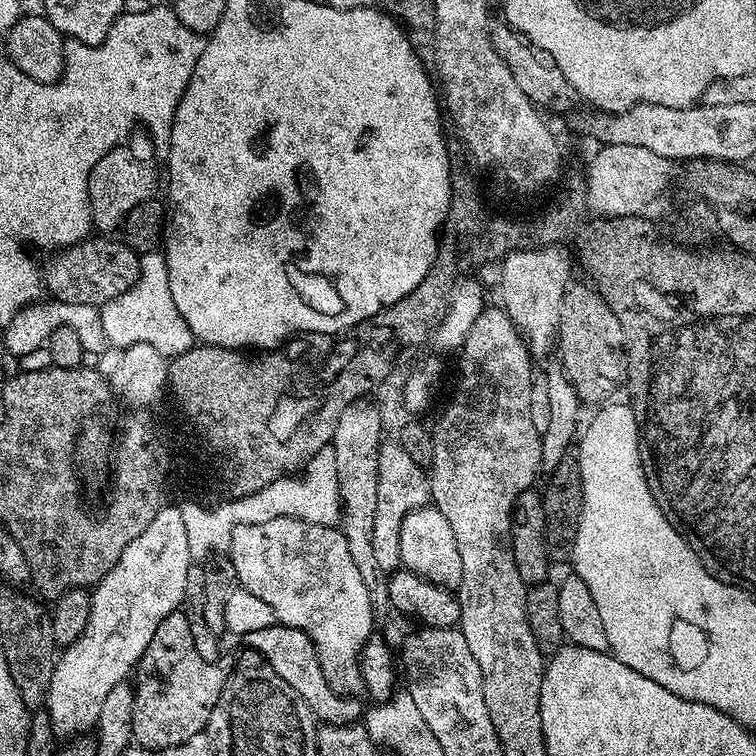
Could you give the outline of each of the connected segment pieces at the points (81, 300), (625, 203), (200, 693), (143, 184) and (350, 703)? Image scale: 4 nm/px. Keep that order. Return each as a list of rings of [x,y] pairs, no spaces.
[[[89,238],[72,245],[70,250],[60,250],[43,269],[44,287],[56,295],[62,304],[90,304],[101,306],[112,298],[130,290],[139,278],[138,253],[120,238]]]
[[[621,143],[605,144],[594,154],[596,162],[587,161],[590,168],[590,202],[596,210],[610,214],[624,214],[640,208],[662,186],[671,184],[673,163],[642,146]]]
[[[182,610],[166,614],[134,669],[133,741],[141,748],[159,750],[173,748],[204,732],[220,697],[219,668],[217,663],[205,664],[202,654],[194,650],[188,616]]]
[[[128,146],[112,148],[98,158],[88,175],[88,197],[92,211],[92,227],[97,233],[112,234],[123,225],[126,214],[142,202],[153,199],[156,193],[156,172]]]
[[[277,622],[266,626],[266,630],[254,630],[246,640],[252,644],[268,644],[267,659],[272,669],[276,671],[278,678],[288,683],[308,703],[317,721],[327,724],[354,724],[361,719],[362,708],[360,712],[360,704],[356,698],[349,698],[330,686],[320,665],[320,653],[305,632]]]

